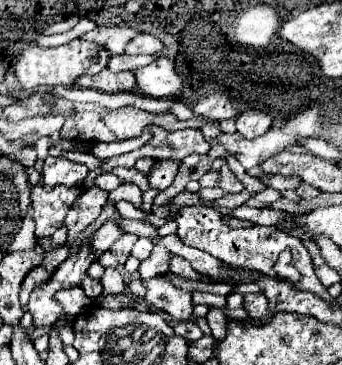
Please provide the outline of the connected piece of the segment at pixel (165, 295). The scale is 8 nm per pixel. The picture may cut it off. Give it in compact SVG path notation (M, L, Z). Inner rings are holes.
M166 276L142 280L142 284L146 288L144 300L148 304L152 304L156 310L168 312L174 320L188 320L188 318L192 318L190 316L190 310L194 308L192 292L178 290Z

